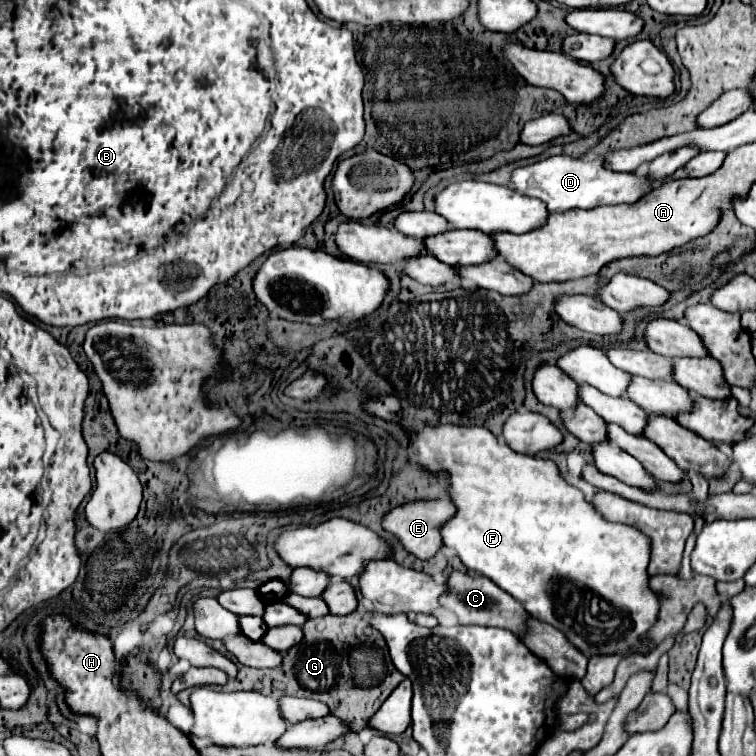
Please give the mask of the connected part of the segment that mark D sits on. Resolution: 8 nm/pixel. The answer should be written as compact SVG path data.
M551 156L547 160L535 162L531 166L515 168L511 174L511 188L523 196L529 198L539 198L545 202L549 212L565 212L565 210L575 210L575 208L597 208L597 206L607 206L607 204L631 204L639 200L650 189L651 182L643 176L637 174L619 174L619 172L609 172L603 168L601 160L591 160L583 162L571 156Z

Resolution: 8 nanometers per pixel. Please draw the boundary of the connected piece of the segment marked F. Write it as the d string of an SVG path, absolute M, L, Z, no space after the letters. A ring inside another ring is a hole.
M425 424L421 432L411 432L409 446L407 446L407 460L413 466L421 466L431 476L437 476L437 478L445 476L449 480L447 496L455 504L455 516L451 516L441 526L441 538L443 538L445 546L455 548L457 556L461 558L461 562L465 564L467 570L471 570L475 574L483 574L489 580L493 580L499 588L503 588L505 592L515 596L515 600L519 600L523 604L523 608L533 618L559 628L569 638L569 642L575 644L585 654L625 654L627 650L635 650L635 652L643 652L643 654L651 652L651 646L643 648L639 644L639 636L645 634L655 624L657 612L659 612L659 598L647 586L647 566L649 566L649 548L647 548L649 540L647 540L647 536L643 536L637 528L603 520L603 516L585 500L583 492L569 486L559 476L559 468L551 460L519 454L519 452L511 450L505 442L501 444L501 440L495 434L487 432L487 428L465 428L461 424L435 424L435 426Z

